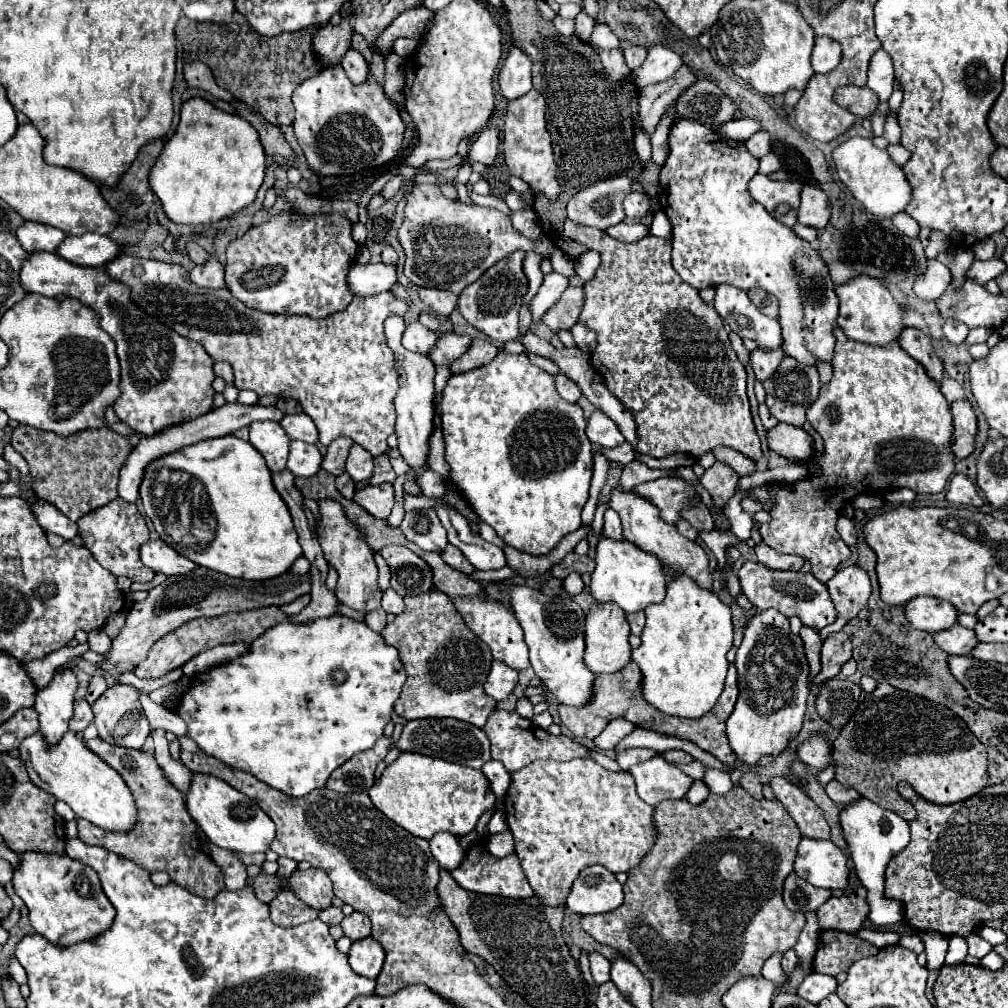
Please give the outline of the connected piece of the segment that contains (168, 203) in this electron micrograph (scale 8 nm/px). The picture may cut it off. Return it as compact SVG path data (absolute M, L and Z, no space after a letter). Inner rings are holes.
M194 97L182 103L178 129L164 143L148 181L170 221L208 225L250 205L264 181L264 169L266 155L256 129L246 119Z

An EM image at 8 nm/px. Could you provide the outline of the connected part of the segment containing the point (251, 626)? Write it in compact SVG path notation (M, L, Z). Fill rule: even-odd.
M264 607L264 609L252 609L244 613L226 613L220 617L200 617L184 623L180 629L164 635L160 641L156 641L150 649L150 655L138 665L136 675L138 677L164 677L168 671L182 667L186 661L190 661L196 653L204 649L212 649L216 645L226 645L226 643L252 643L256 637L260 637L266 629L286 621L288 615L280 611L278 607Z

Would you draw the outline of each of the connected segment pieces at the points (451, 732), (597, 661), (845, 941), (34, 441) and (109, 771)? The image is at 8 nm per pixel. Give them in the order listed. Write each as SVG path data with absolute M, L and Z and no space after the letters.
M426 717L426 719L416 719L408 721L400 733L398 741L400 751L410 751L410 753L422 753L428 757L438 757L450 763L466 765L472 769L480 769L486 761L490 761L490 741L484 735L482 729L458 721L458 719L438 719L438 717Z
M592 603L588 615L586 615L586 631L584 631L584 639L586 639L586 653L584 653L584 663L588 665L590 671L594 673L616 673L620 671L632 655L630 643L630 625L626 621L626 613L612 603Z
M820 931L820 943L814 957L814 971L836 977L846 971L854 961L876 955L878 947L870 941L860 939L856 933L844 931Z
M18 425L12 437L14 449L30 465L36 495L54 505L70 521L78 521L86 513L118 497L118 471L132 451L128 437L122 437L108 427L86 429L84 433L72 433L72 437L60 437L28 425Z
M68 731L54 747L44 741L42 733L34 733L21 742L18 750L30 781L58 801L68 803L78 819L86 819L108 831L130 831L134 827L138 813L128 785L118 771L84 745L78 733Z

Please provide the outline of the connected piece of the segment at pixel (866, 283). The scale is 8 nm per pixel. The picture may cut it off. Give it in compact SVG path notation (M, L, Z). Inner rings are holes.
M862 275L858 279L852 279L846 285L836 287L836 295L840 299L838 325L842 327L846 337L870 345L888 345L898 339L900 331L904 329L904 321L902 321L904 311L882 283Z

